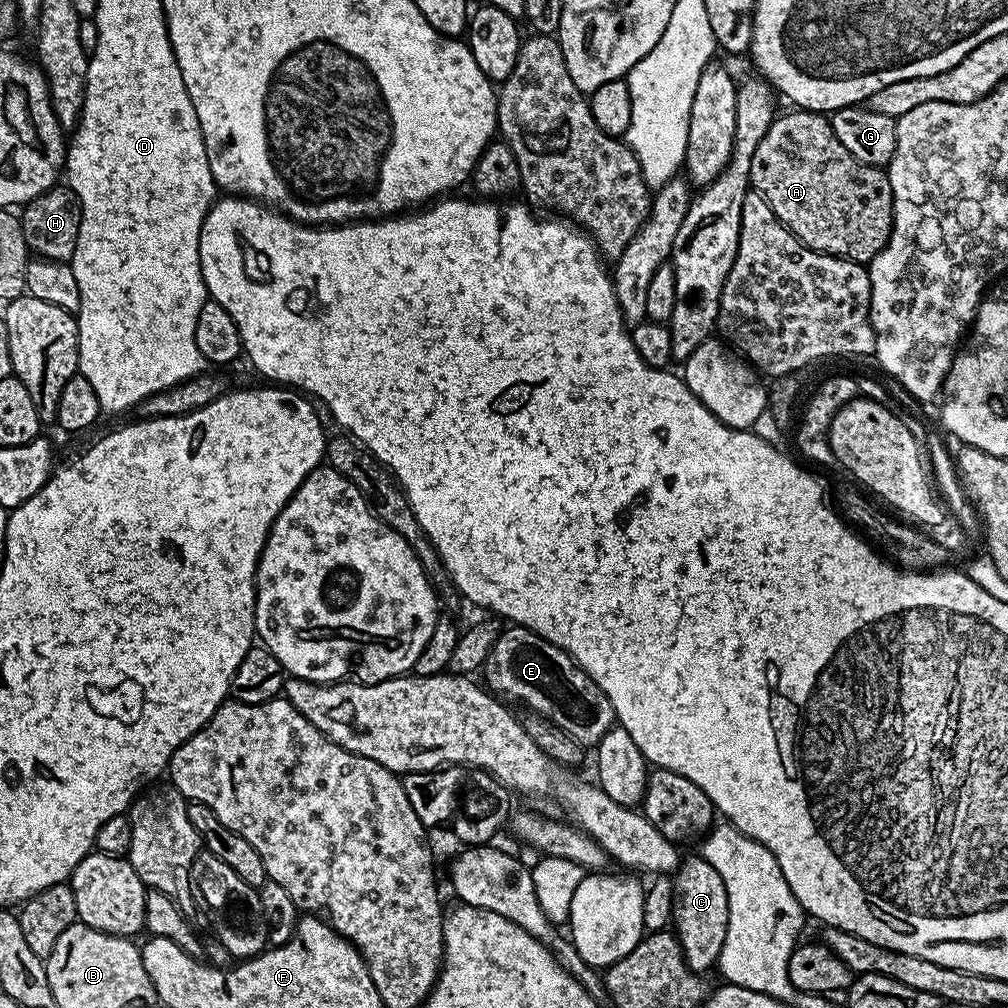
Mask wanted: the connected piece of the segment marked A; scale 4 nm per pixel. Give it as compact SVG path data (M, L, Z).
M791 110L783 116L777 115L772 121L772 125L766 130L762 142L758 142L758 150L754 150L754 162L750 162L750 178L748 179L751 191L760 196L770 206L772 213L780 223L786 225L794 235L801 240L806 247L812 248L815 252L825 252L827 256L838 256L842 260L852 260L855 264L869 265L878 253L885 251L888 241L892 239L892 191L890 190L890 178L884 168L876 168L873 164L863 164L858 162L838 142L838 138L832 129L832 121L827 115L818 112L806 112L803 110Z

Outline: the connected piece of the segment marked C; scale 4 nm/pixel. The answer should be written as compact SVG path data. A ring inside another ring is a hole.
M696 854L696 856L686 856L680 863L680 866L676 869L673 875L673 901L672 901L672 930L679 942L680 949L683 952L683 960L686 962L689 969L692 972L699 972L701 974L707 973L707 969L715 967L715 964L719 961L721 954L722 943L725 942L726 930L729 928L729 899L726 895L726 886L722 883L722 878L719 877L718 870L714 869L714 866L706 862L704 857Z

